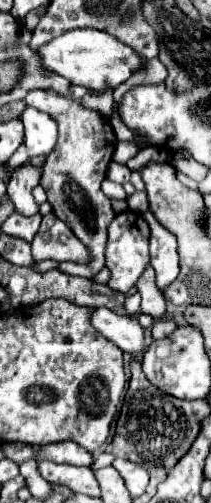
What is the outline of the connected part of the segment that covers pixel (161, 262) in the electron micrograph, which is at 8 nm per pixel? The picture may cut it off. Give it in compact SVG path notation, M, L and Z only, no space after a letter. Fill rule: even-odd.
M145 212L143 218L151 228L151 266L157 274L157 286L165 288L179 274L179 258L177 258L177 240L165 230L151 212Z

